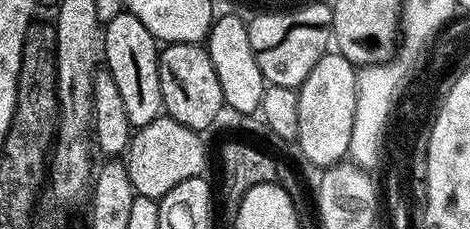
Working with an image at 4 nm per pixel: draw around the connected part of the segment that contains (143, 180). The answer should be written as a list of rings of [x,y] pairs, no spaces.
[[[165,115],[141,126],[131,136],[130,148],[124,154],[124,164],[135,194],[160,199],[168,195],[176,183],[203,176],[207,172],[206,145],[198,137],[201,137],[199,130],[184,127],[184,123],[176,123],[176,119]]]

